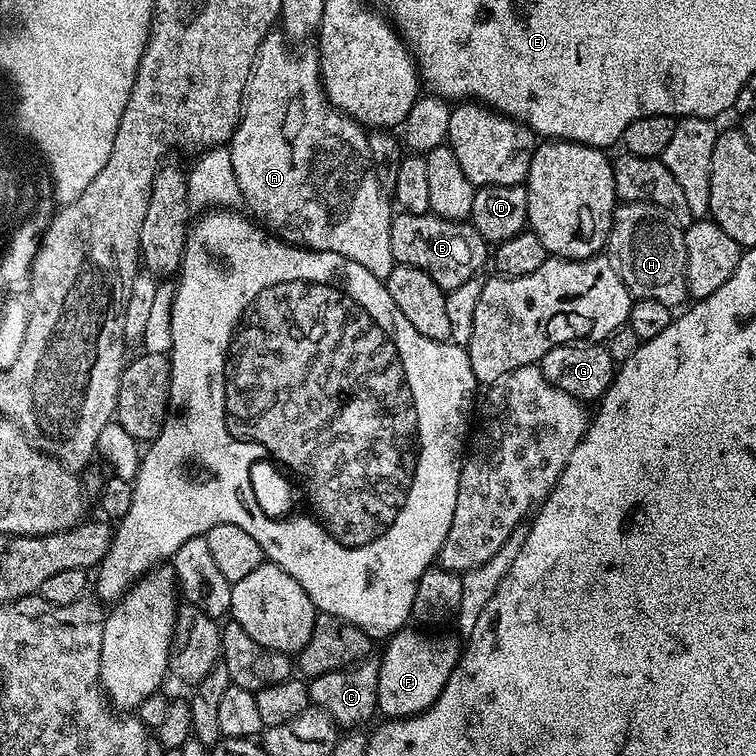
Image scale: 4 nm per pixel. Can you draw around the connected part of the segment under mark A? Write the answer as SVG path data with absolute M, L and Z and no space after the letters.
M273 30L265 34L264 41L260 44L260 49L256 55L256 65L252 67L252 73L246 82L244 107L240 121L234 130L230 143L227 145L230 162L234 166L234 176L238 178L240 199L245 205L248 203L249 210L247 209L247 211L269 233L275 234L280 239L301 248L311 248L314 252L342 254L342 258L350 258L350 262L358 262L358 266L366 266L366 270L370 270L370 274L374 274L374 278L387 281L390 270L397 263L394 254L390 250L390 226L392 225L394 208L385 193L384 187L378 182L378 174L374 170L374 162L370 158L368 132L357 124L355 120L350 119L345 112L339 112L328 101L328 95L324 93L324 87L320 81L319 55L315 51L295 52L287 43L291 44L286 39L283 31Z

